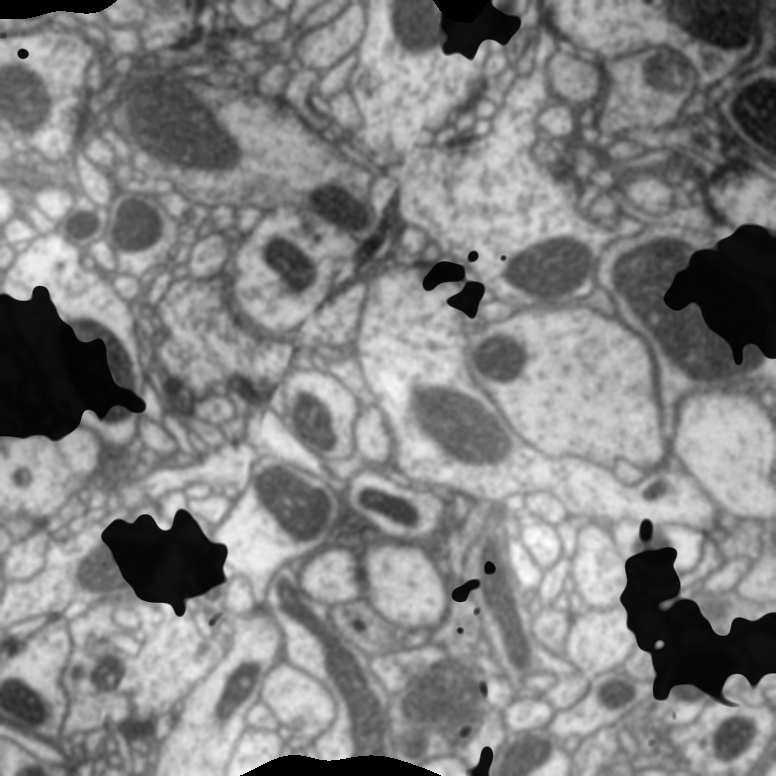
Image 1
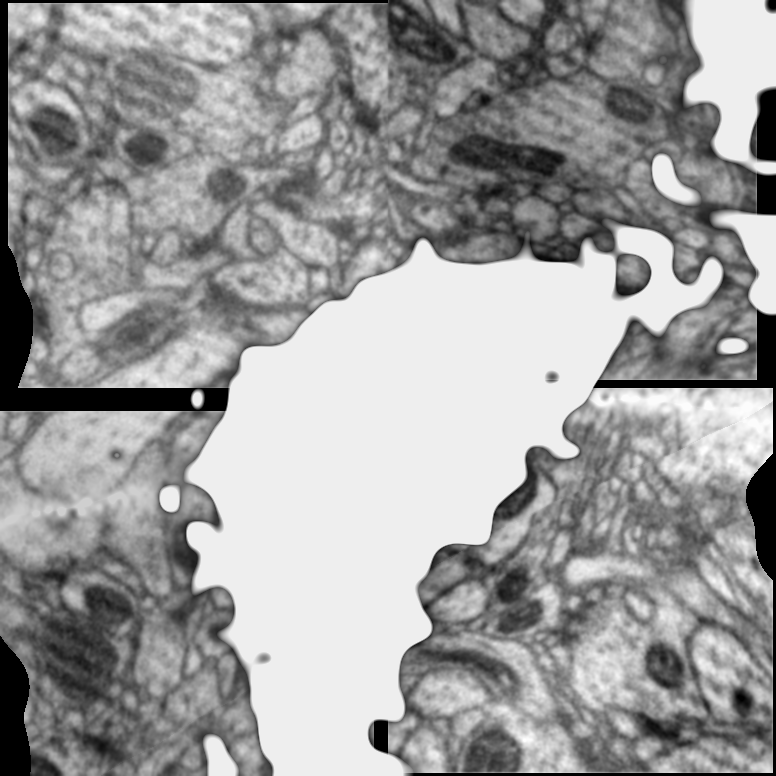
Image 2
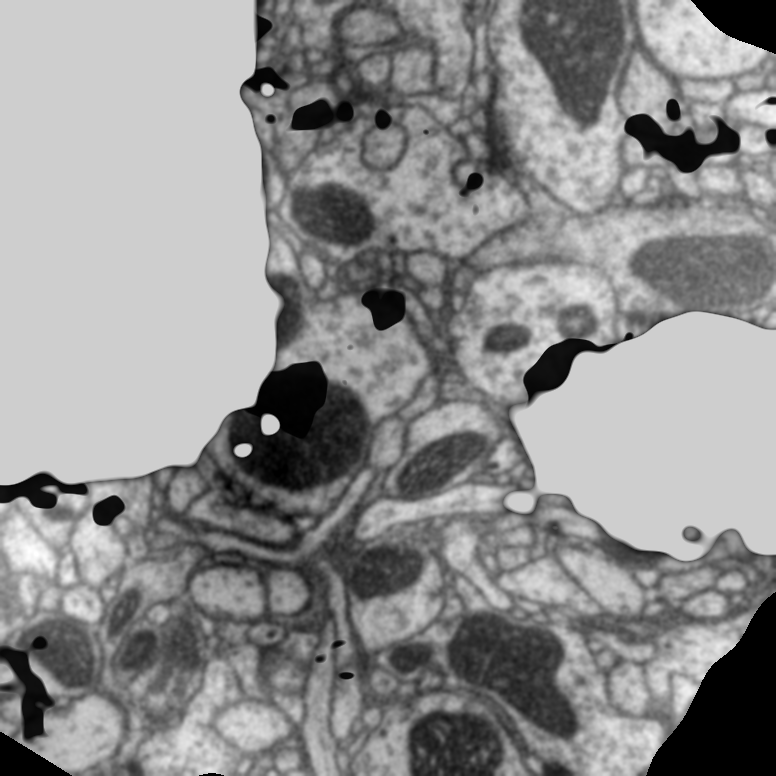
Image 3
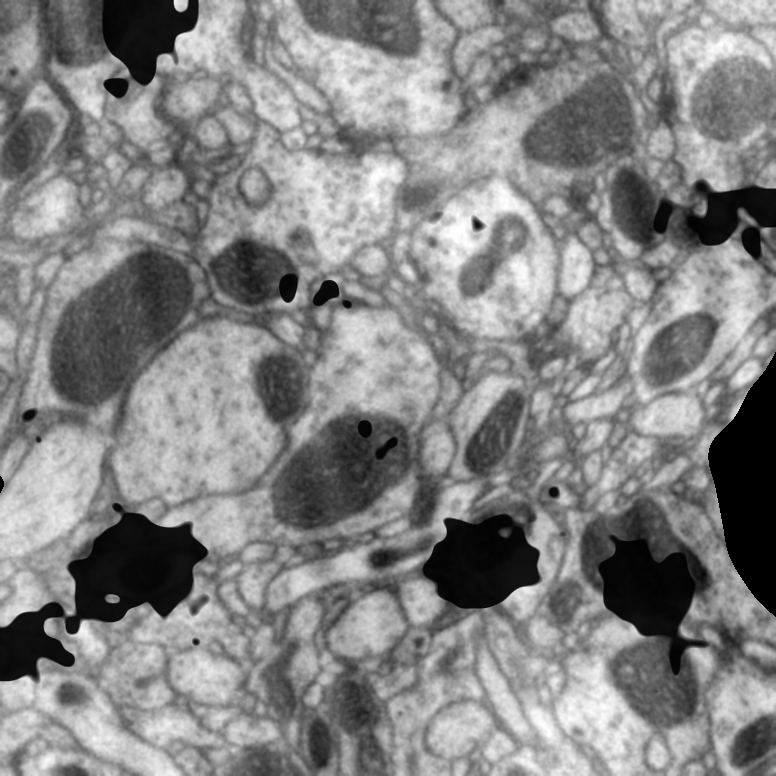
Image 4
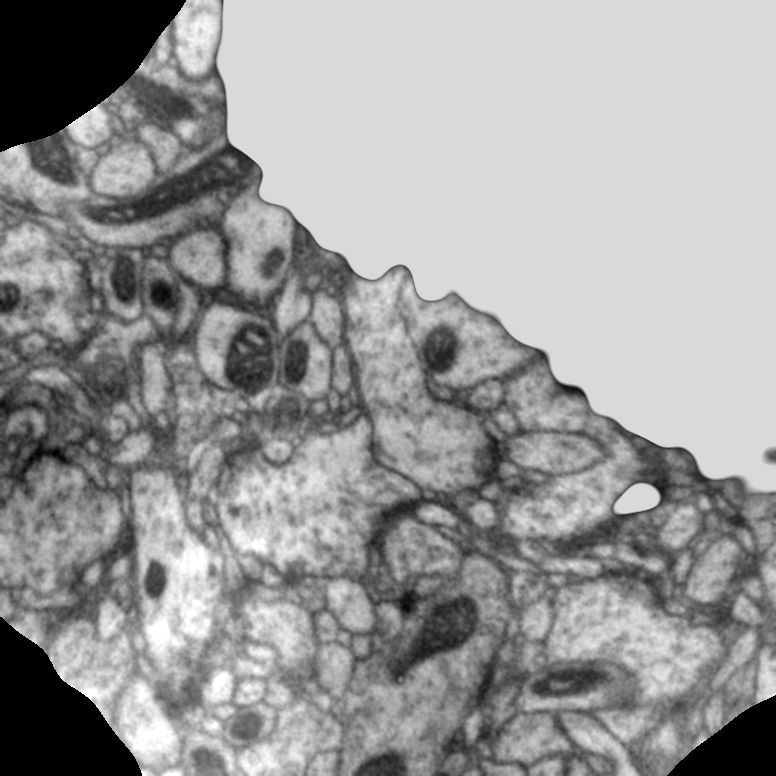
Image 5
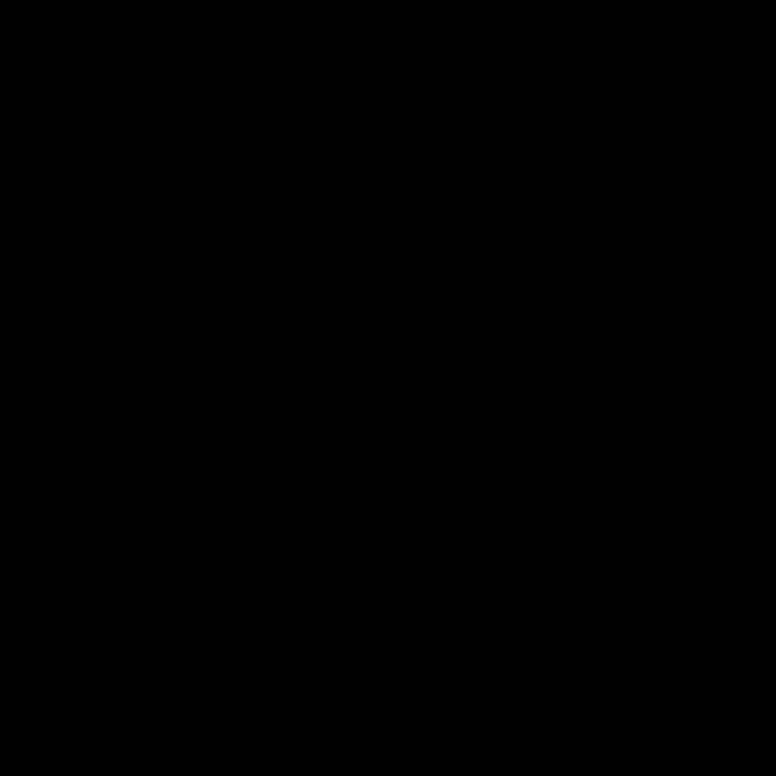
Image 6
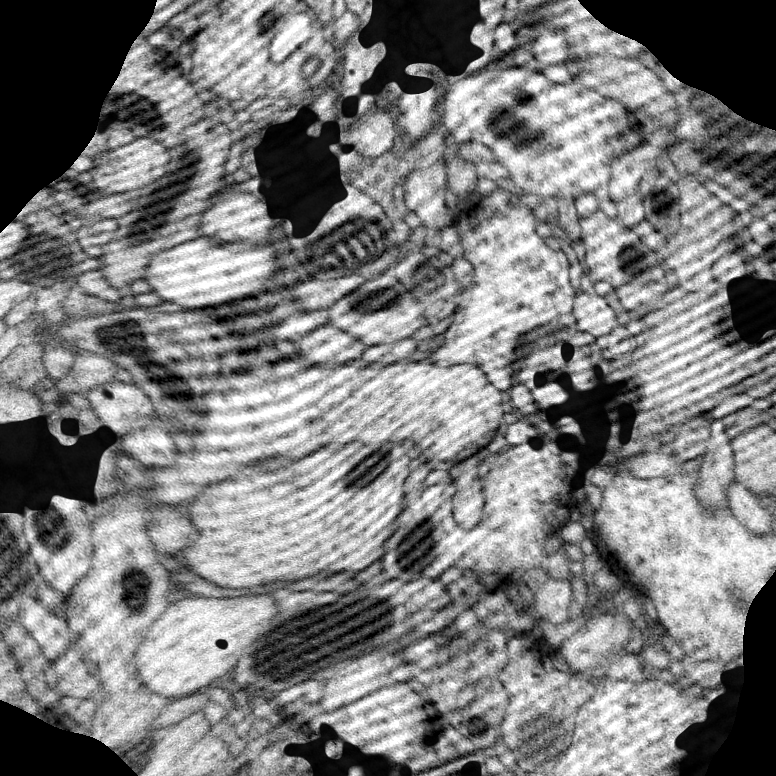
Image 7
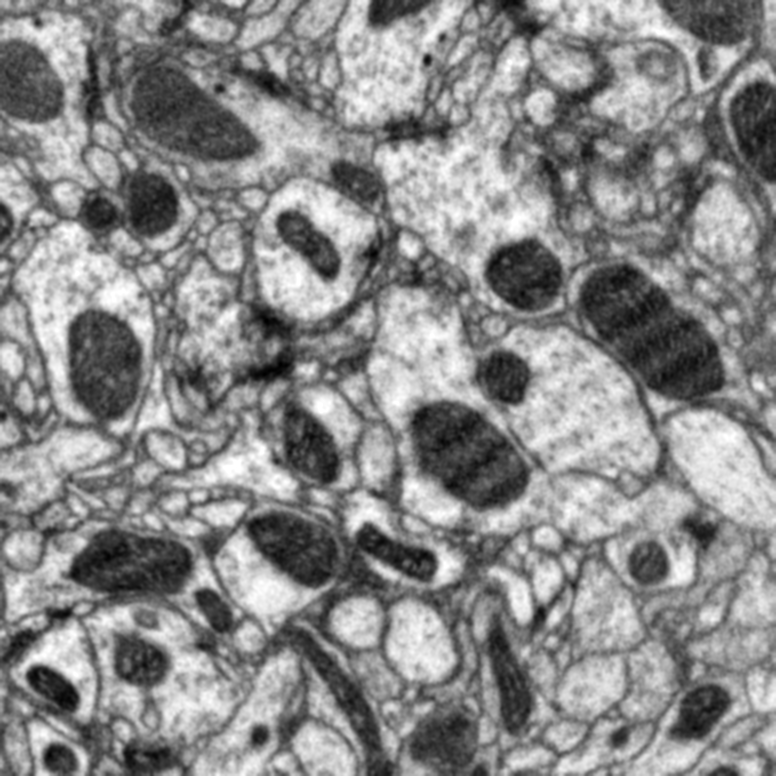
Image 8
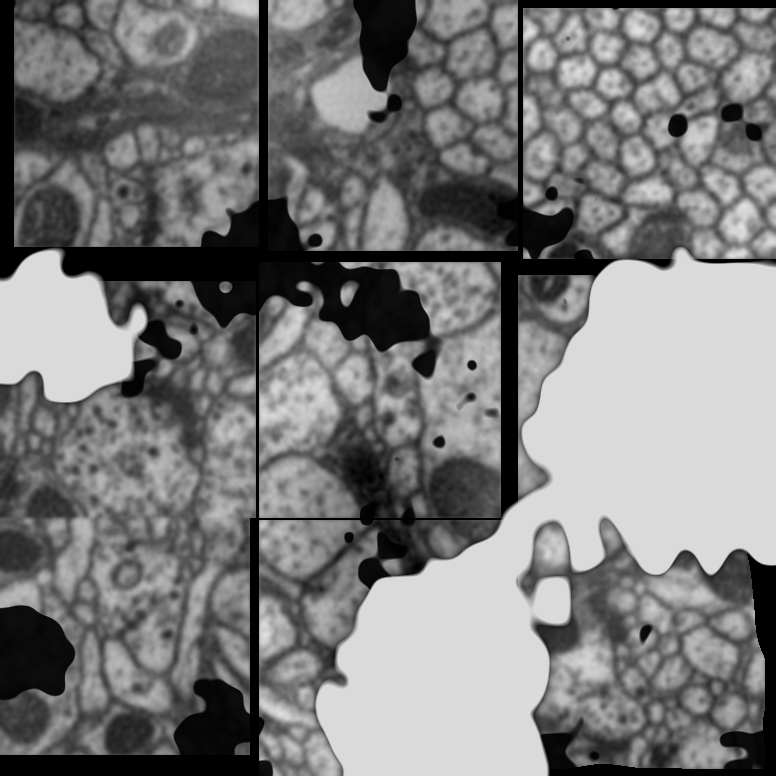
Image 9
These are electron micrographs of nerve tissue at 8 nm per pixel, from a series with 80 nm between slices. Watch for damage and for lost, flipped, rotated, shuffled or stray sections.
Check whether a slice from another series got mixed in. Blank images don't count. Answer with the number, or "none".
9

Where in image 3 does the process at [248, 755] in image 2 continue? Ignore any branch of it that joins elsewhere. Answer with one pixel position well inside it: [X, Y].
[81, 602]

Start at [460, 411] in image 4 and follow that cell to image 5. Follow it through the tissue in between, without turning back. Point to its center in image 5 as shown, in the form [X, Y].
[307, 367]

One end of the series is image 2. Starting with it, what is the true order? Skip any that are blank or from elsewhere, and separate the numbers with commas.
2, 5, 7, 1, 8, 4, 3

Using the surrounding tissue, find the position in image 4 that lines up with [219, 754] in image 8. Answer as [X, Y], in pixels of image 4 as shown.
[578, 760]

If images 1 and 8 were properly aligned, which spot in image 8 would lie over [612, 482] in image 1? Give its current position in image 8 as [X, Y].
[614, 496]

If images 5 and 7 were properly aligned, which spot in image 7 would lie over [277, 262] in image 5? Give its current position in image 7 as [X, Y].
[246, 285]

